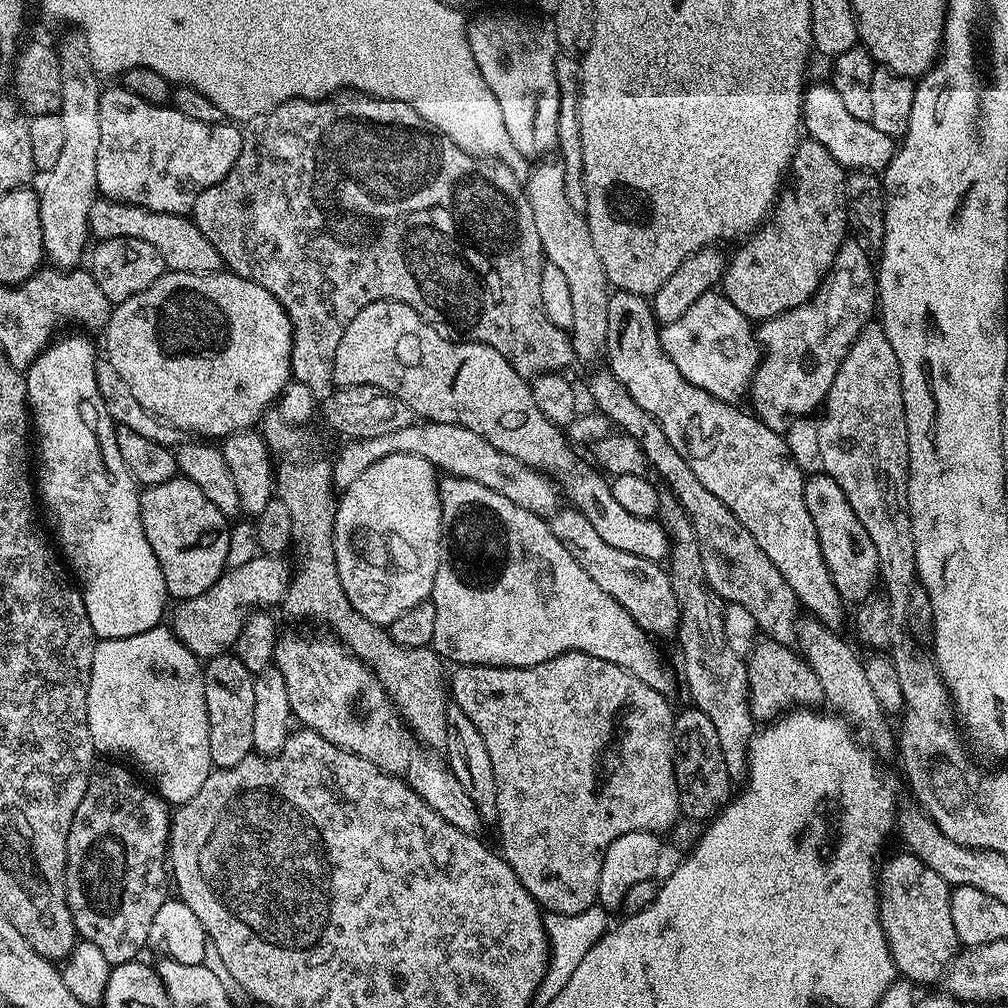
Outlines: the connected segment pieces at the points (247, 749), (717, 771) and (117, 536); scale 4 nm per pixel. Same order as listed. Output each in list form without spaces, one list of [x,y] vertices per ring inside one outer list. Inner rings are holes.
[[[235,654],[213,656],[203,665],[204,697],[210,730],[210,758],[213,769],[233,768],[254,749],[254,673],[246,670]]]
[[[688,706],[685,712],[675,713],[674,735],[676,737],[676,785],[678,786],[680,811],[692,820],[711,821],[716,813],[728,803],[734,792],[734,787],[732,788],[734,780],[726,770],[726,758],[718,742],[718,730],[714,730],[714,722],[710,722],[710,718],[706,718],[706,714],[702,714],[700,708]]]
[[[64,336],[53,339],[52,343],[40,353],[33,364],[26,369],[26,383],[28,385],[28,407],[34,417],[34,436],[40,439],[40,484],[38,480],[38,496],[48,507],[52,520],[56,523],[56,536],[64,547],[63,559],[72,563],[76,571],[78,587],[84,597],[86,614],[90,618],[90,626],[100,640],[117,640],[118,638],[130,638],[134,634],[142,634],[146,630],[157,627],[164,616],[164,600],[169,599],[168,587],[164,584],[162,570],[158,566],[158,558],[154,558],[154,550],[150,550],[150,542],[146,542],[146,534],[142,530],[140,521],[140,492],[130,470],[126,470],[126,462],[122,462],[122,454],[118,454],[118,442],[116,441],[116,428],[111,416],[108,415],[108,407],[104,405],[104,396],[100,393],[100,387],[96,381],[96,362],[98,359],[96,348],[84,336]]]

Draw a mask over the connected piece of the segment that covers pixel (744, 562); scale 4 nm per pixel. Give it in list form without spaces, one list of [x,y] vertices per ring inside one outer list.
[[[603,371],[594,373],[588,380],[588,392],[596,403],[593,405],[623,435],[639,440],[645,460],[669,484],[665,485],[692,519],[692,529],[698,550],[702,554],[702,570],[708,587],[721,601],[744,606],[754,618],[757,629],[767,639],[789,646],[795,645],[796,626],[801,619],[802,609],[794,590],[790,590],[790,582],[786,582],[786,578],[778,574],[778,566],[774,566],[774,562],[770,562],[770,558],[762,554],[762,546],[754,542],[750,530],[746,530],[746,526],[742,526],[742,522],[734,518],[732,511],[721,500],[714,498],[714,494],[710,494],[710,490],[706,490],[706,486],[698,482],[698,478],[694,478],[694,470],[690,470],[686,458],[682,458],[682,454],[678,454],[678,450],[670,446],[670,438],[662,434],[662,426],[658,426],[656,419],[646,414],[646,410],[642,410],[642,406],[638,406],[634,398],[630,398],[622,382],[618,382],[611,371]]]

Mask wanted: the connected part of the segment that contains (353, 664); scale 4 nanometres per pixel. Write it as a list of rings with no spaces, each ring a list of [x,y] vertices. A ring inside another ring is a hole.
[[[298,634],[284,635],[277,641],[275,667],[283,676],[286,684],[286,694],[290,701],[290,708],[295,721],[299,725],[322,735],[328,742],[333,742],[340,749],[357,753],[366,758],[372,765],[394,776],[404,778],[414,791],[420,796],[424,804],[429,805],[436,813],[440,813],[440,802],[454,802],[454,792],[450,788],[458,788],[462,796],[468,792],[459,777],[448,768],[435,753],[427,752],[412,731],[400,719],[399,713],[393,707],[386,695],[384,687],[378,682],[371,668],[363,664],[343,643],[335,637],[323,634],[320,638],[306,638]]]

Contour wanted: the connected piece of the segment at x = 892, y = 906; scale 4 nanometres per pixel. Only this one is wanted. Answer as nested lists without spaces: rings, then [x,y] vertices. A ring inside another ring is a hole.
[[[909,852],[901,853],[887,864],[886,880],[883,879],[880,884],[880,925],[883,927],[897,973],[918,986],[935,981],[937,983],[943,979],[960,950],[950,911],[951,887],[932,867],[926,866],[915,855]]]

